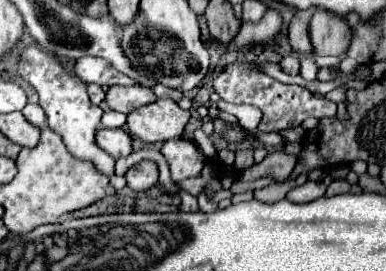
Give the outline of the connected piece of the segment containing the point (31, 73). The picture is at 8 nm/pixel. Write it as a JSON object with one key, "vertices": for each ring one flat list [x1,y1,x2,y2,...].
{"vertices":[[36,47,24,49,18,71,20,71,22,79,28,81,38,91,40,107,46,113,46,125,64,139,66,149,76,159,90,161,100,173,110,177,114,173,114,159,96,145,96,131,98,131,98,125,100,125,104,111,98,105,90,103,88,93,86,93,86,85,78,77,64,71,64,67,56,61,56,57,44,53]]}

